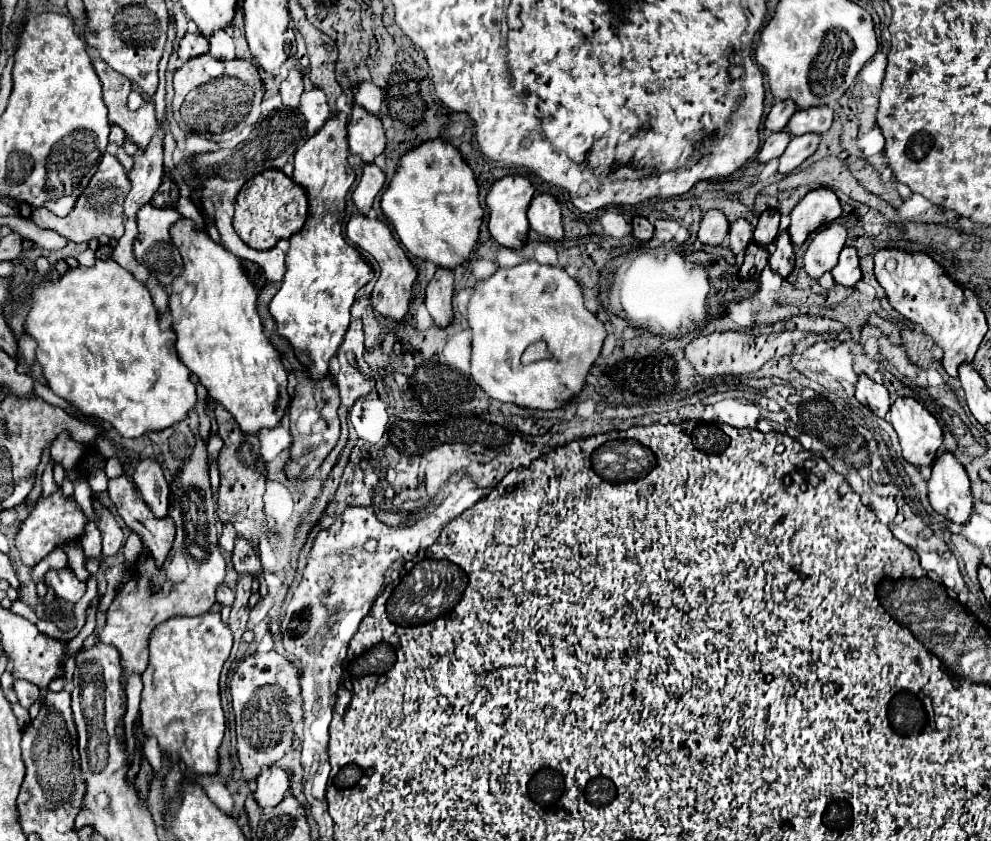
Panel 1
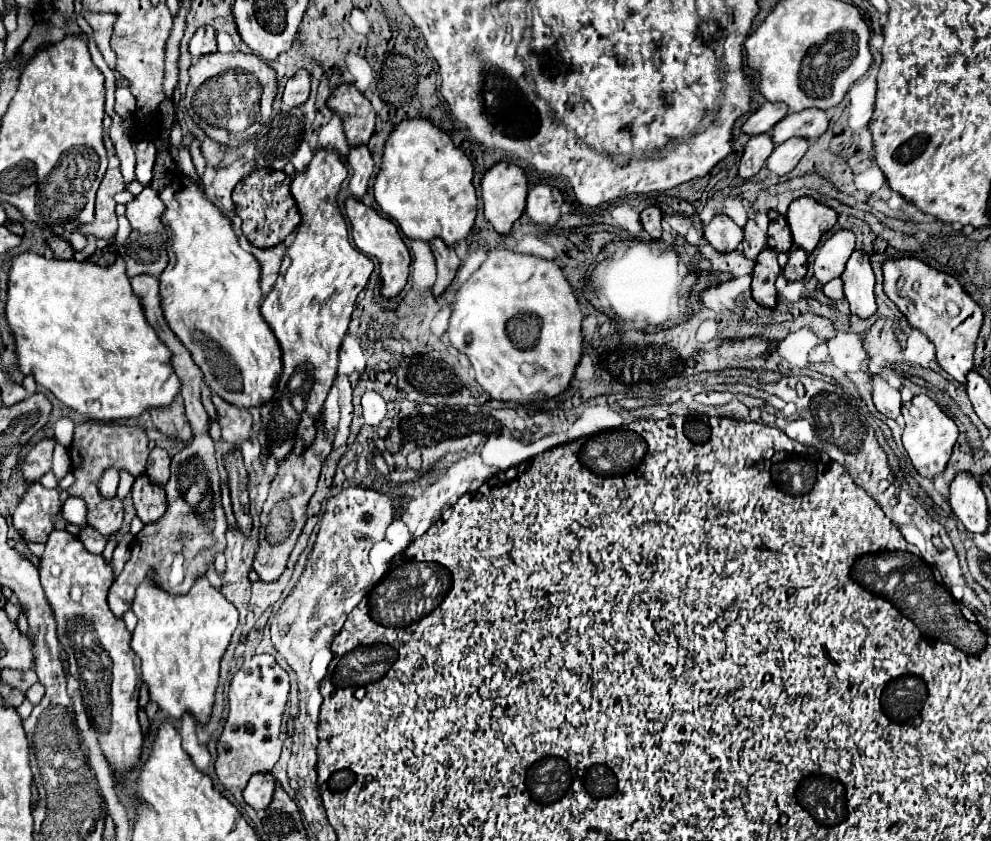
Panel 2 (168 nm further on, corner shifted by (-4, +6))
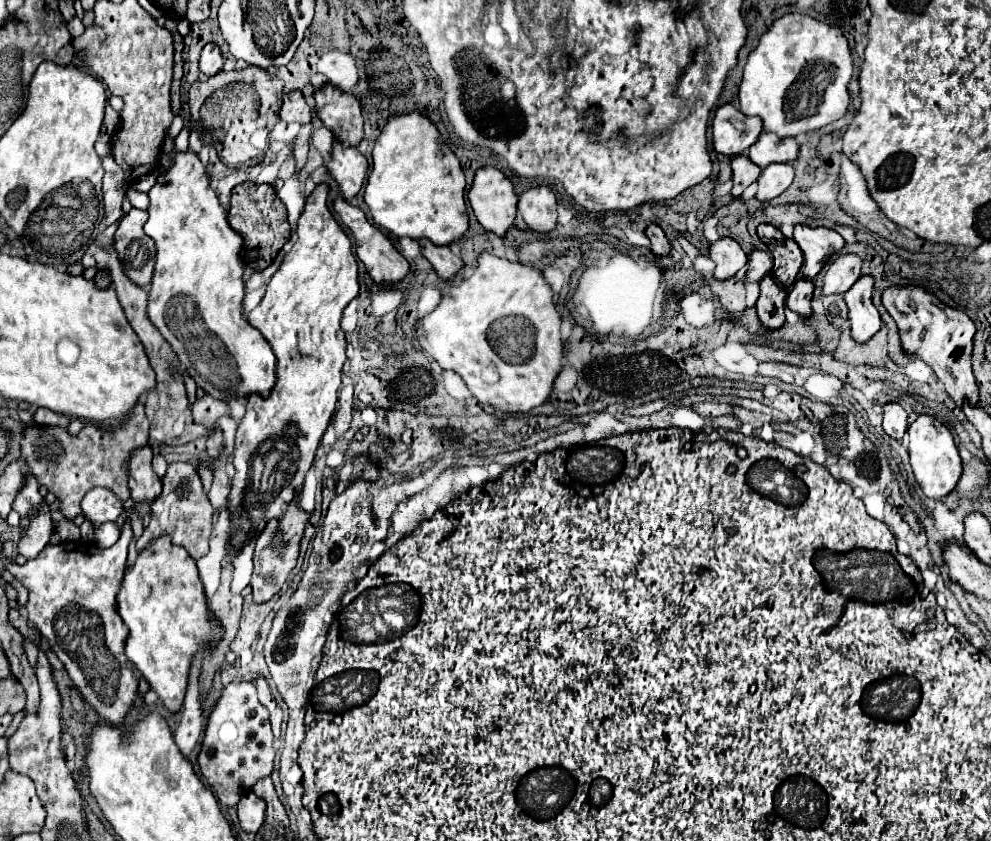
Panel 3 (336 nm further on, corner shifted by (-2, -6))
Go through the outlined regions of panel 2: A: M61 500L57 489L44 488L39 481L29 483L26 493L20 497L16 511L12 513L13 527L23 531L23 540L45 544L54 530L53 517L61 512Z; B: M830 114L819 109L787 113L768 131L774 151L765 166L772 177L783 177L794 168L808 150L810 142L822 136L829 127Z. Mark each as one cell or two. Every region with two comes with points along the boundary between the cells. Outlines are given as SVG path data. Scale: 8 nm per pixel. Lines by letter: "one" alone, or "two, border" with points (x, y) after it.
A: one
B: two, border (810, 141), (800, 137), (790, 138), (775, 147)

